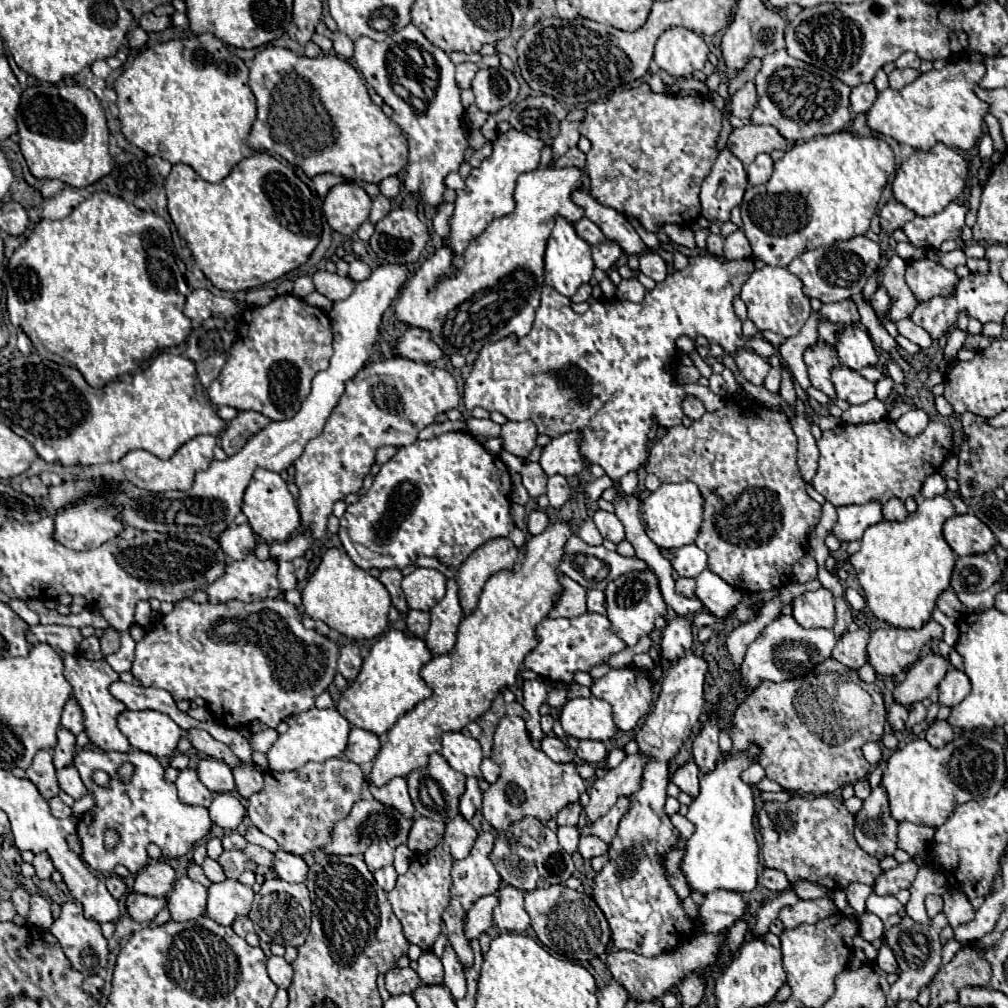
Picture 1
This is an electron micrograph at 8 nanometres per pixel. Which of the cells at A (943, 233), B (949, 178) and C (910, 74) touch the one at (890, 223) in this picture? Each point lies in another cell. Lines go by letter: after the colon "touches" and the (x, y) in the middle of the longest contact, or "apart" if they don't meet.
A: touches (908, 221)
B: touches (905, 205)
C: apart

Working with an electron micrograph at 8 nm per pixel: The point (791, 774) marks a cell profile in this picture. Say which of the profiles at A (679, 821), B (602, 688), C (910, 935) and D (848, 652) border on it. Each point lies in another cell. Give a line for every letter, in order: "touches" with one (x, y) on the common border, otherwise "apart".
A: apart
B: apart
C: apart
D: touches (843, 663)

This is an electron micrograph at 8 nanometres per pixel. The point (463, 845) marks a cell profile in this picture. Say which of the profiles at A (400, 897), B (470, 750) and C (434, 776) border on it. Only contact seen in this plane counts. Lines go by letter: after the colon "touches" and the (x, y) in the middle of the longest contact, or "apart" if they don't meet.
A: touches (447, 851)
B: apart
C: touches (453, 818)

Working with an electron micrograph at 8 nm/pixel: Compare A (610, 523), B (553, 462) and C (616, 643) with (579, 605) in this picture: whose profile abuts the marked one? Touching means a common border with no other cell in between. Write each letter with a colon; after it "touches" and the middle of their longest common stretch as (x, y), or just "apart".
A: apart
B: apart
C: touches (567, 617)

